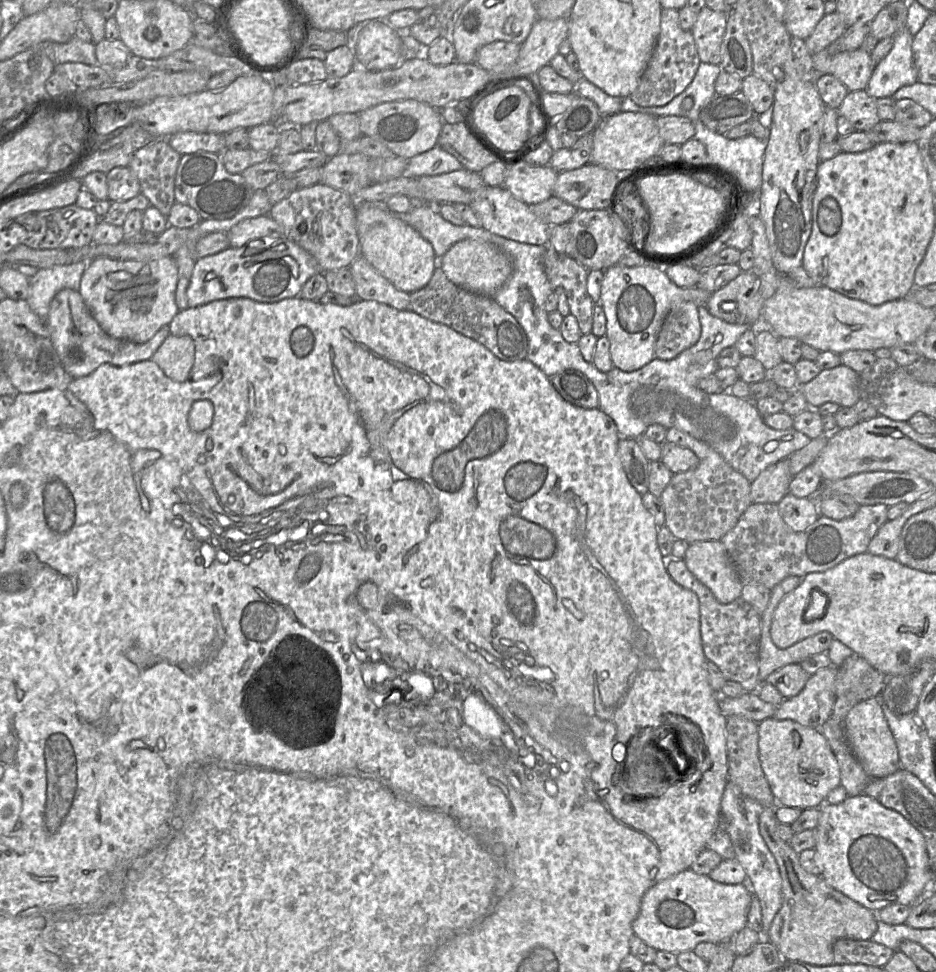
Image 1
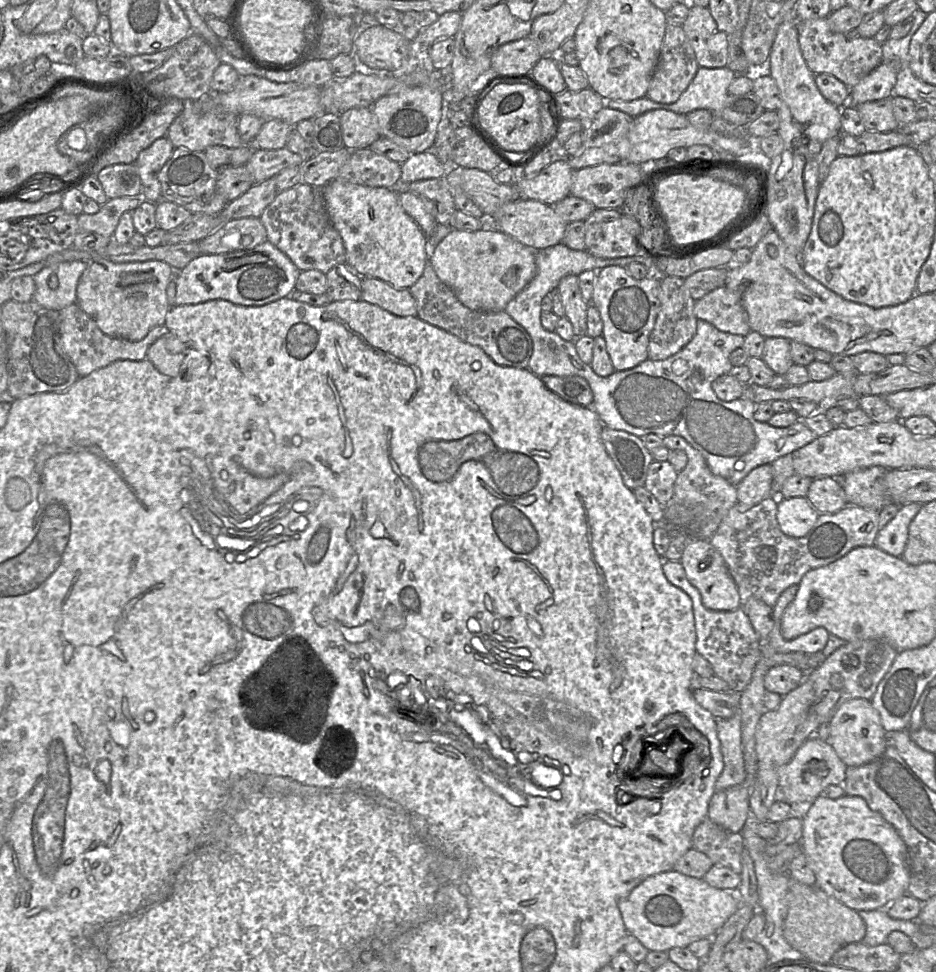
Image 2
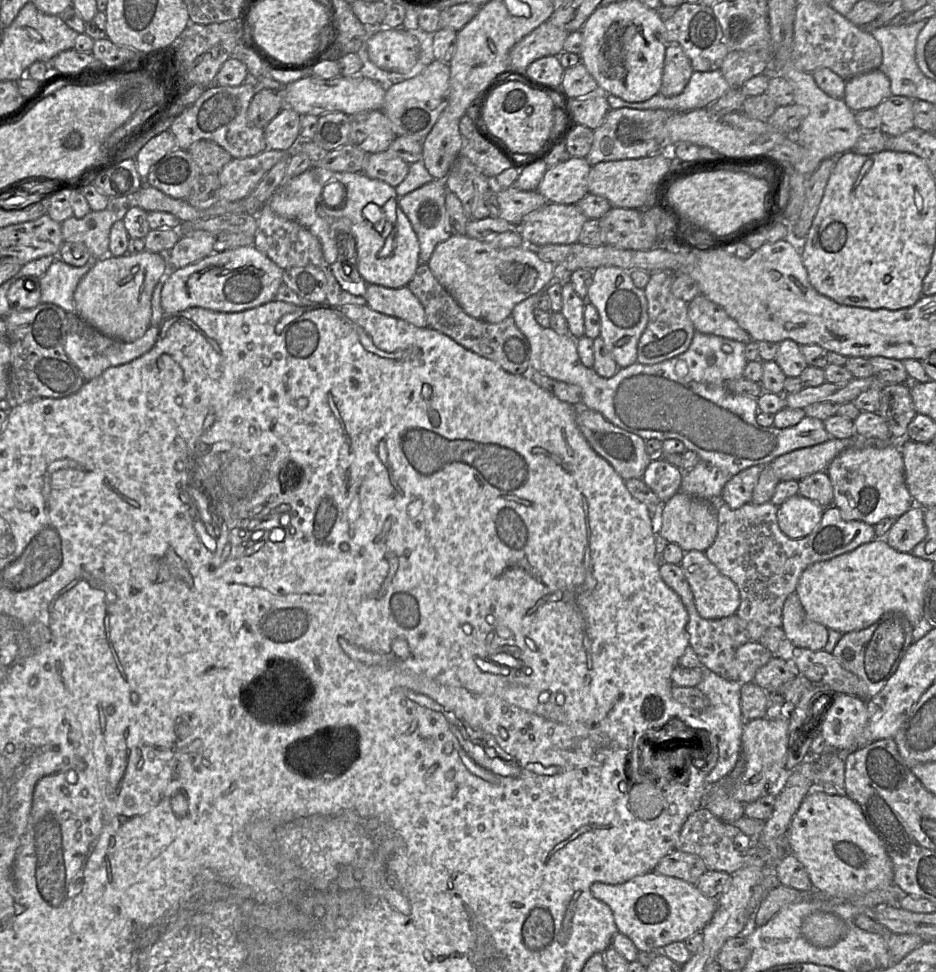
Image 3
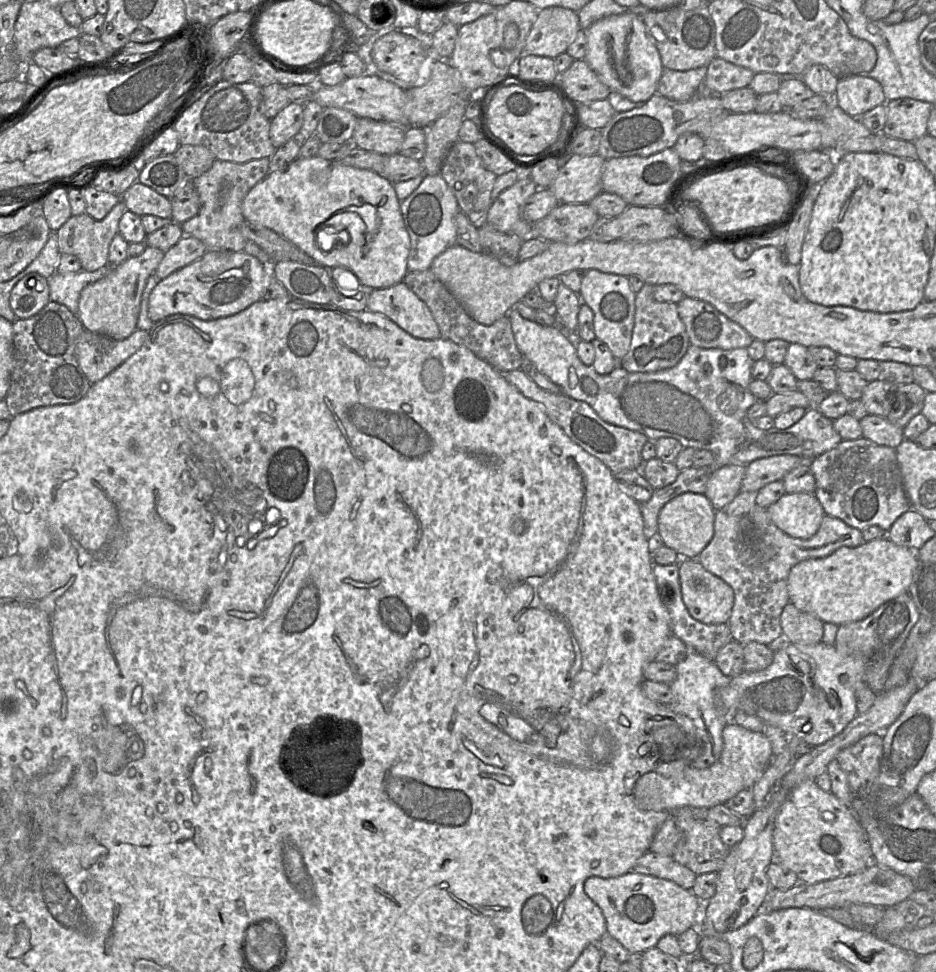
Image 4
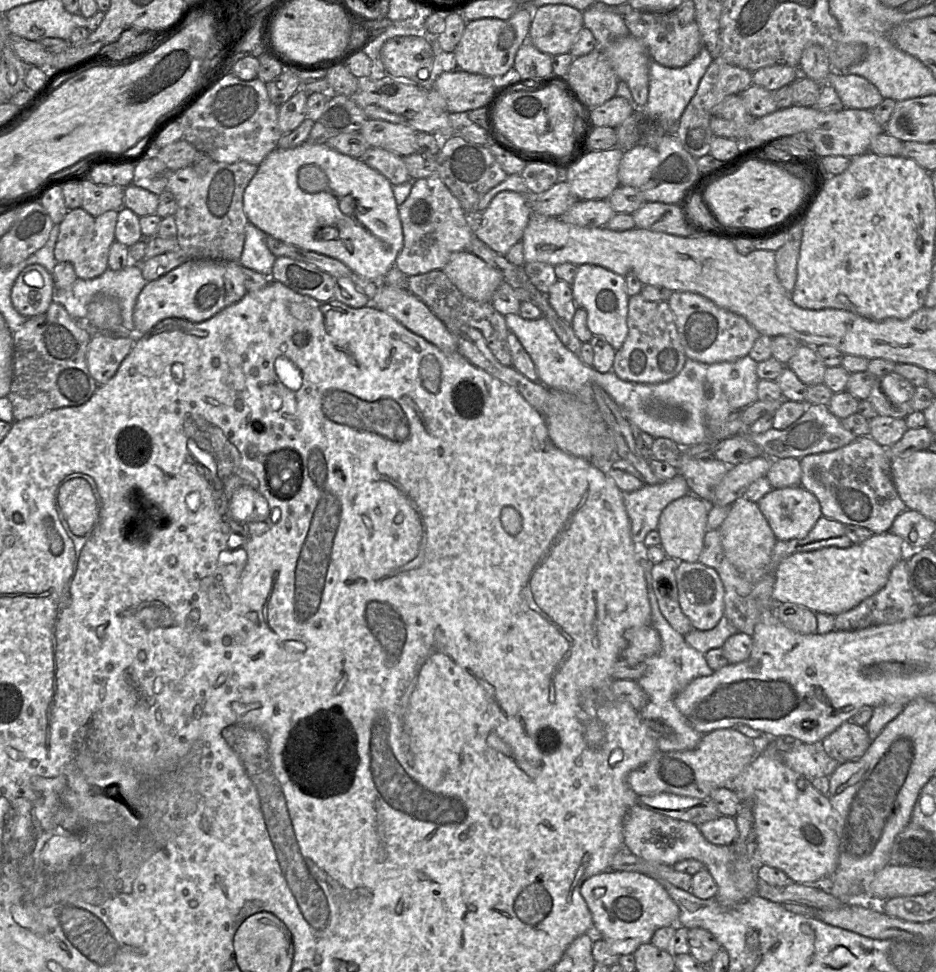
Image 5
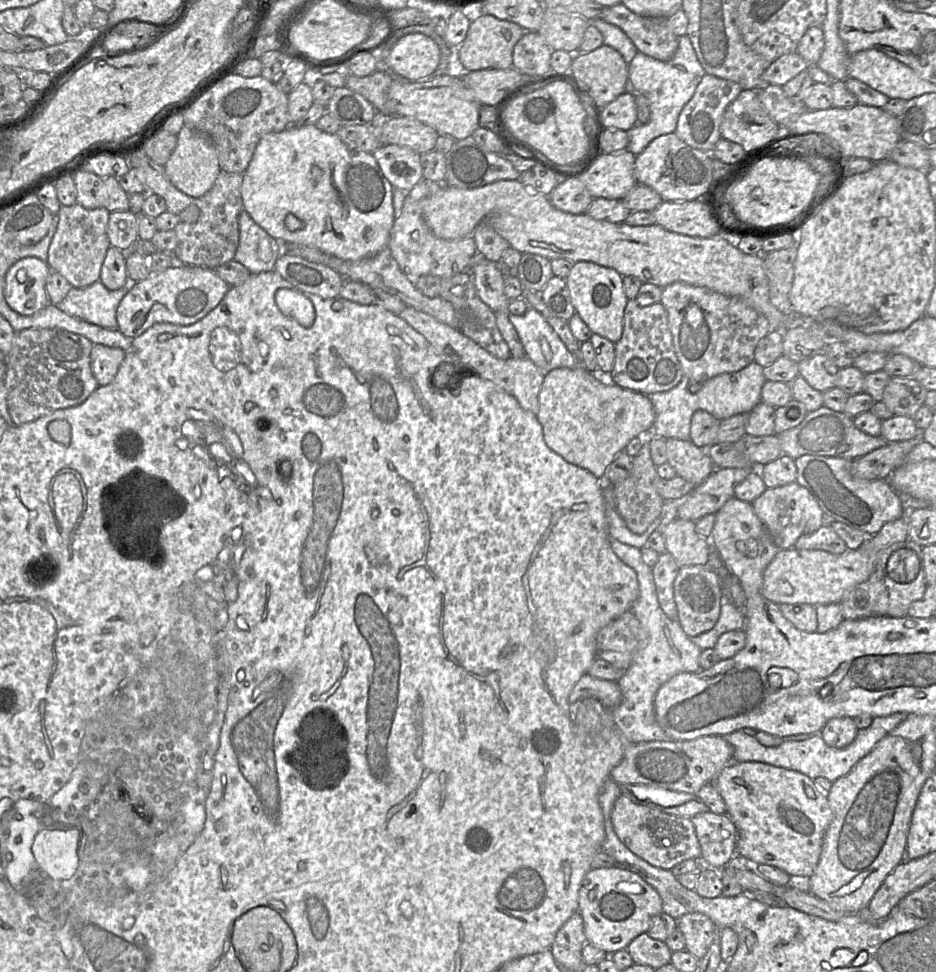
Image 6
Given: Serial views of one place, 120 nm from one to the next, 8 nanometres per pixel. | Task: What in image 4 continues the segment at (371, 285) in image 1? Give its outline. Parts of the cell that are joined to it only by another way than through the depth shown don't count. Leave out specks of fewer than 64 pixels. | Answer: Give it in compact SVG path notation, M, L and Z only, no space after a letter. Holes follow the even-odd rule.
M404 282L374 289L368 295L367 310L386 315L415 338L435 340L441 337L440 329L426 303Z

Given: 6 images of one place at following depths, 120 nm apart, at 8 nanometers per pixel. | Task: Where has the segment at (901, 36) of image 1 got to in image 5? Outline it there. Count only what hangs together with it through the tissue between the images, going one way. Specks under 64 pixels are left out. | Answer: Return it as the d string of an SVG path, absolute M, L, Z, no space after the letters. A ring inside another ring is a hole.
M831 71L826 83L835 89L844 108L872 110L884 99L874 84L859 75Z

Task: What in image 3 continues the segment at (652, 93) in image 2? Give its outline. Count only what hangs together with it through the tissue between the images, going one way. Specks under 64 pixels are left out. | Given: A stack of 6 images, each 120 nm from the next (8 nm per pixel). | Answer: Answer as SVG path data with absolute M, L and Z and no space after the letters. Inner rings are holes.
M678 43L666 47L662 82L659 93L665 97L680 94L694 72L689 58Z

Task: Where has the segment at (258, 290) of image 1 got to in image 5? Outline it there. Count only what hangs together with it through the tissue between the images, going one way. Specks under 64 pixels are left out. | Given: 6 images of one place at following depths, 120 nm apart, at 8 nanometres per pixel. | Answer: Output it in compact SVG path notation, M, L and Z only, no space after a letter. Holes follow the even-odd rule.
M189 259L144 286L133 310L135 331L137 334L145 334L167 318L203 322L240 301L247 292L243 267L239 262Z

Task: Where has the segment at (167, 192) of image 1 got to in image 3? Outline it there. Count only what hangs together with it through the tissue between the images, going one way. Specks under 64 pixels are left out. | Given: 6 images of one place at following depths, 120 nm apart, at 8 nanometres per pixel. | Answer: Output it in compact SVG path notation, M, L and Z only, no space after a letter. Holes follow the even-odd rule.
M170 130L153 137L141 148L135 157L135 161L142 185L146 183L151 167L176 148L176 139Z

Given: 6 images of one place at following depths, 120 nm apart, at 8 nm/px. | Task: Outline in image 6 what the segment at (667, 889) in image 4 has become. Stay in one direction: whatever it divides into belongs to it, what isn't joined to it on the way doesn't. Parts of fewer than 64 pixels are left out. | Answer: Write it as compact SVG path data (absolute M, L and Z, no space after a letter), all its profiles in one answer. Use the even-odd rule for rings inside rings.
M623 868L591 869L579 889L578 913L583 919L587 943L607 954L626 950L637 936L647 933L652 918L662 912L658 892L638 874Z

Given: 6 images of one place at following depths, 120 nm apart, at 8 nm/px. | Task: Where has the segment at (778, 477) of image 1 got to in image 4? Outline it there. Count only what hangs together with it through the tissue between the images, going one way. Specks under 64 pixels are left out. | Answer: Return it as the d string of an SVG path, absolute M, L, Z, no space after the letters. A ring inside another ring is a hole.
M726 465L713 472L707 482L705 496L713 508L722 510L741 492L745 466Z

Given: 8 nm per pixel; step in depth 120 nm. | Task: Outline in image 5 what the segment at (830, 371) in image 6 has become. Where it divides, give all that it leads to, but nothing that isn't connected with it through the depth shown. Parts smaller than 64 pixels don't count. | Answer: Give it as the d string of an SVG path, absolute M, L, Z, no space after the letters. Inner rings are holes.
M802 343L786 366L807 386L822 384L827 368L816 349Z

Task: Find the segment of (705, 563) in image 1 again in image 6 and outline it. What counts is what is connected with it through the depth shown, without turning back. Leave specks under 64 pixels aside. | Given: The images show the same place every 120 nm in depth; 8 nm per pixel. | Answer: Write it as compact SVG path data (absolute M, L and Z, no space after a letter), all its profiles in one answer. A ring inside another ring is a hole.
M709 566L681 567L674 581L674 599L678 622L685 634L695 637L710 631L720 616L722 585L719 575Z

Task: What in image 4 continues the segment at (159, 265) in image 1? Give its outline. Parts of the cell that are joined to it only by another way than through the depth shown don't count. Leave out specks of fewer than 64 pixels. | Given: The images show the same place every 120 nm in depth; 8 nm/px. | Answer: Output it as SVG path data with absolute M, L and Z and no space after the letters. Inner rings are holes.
M147 246L143 253L111 266L106 276L88 284L80 293L77 316L85 330L110 339L123 340L137 329L142 293L148 278L164 257L162 250Z

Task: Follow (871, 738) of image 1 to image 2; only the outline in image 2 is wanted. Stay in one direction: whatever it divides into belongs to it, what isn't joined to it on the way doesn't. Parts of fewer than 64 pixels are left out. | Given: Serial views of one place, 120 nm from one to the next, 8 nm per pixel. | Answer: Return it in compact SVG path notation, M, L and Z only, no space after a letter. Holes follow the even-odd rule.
M855 698L844 702L828 722L828 727L828 742L847 766L861 766L873 761L890 743L871 700Z

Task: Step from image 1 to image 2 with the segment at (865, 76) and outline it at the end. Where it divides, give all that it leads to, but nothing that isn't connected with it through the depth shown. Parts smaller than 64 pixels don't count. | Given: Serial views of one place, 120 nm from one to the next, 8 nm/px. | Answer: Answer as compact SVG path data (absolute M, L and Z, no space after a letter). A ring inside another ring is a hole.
M827 17L797 20L796 29L800 50L808 68L815 75L819 73L833 75L848 88L858 84L883 61L881 44L873 37L860 37L855 30L846 33L833 32Z

